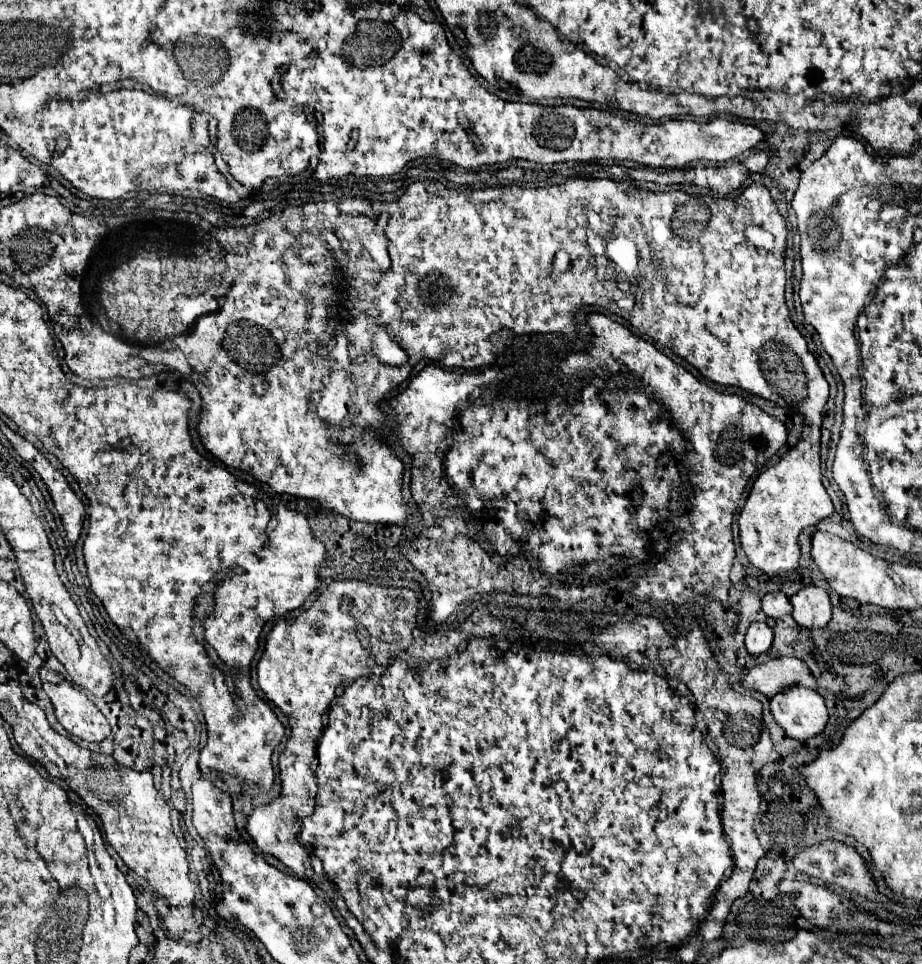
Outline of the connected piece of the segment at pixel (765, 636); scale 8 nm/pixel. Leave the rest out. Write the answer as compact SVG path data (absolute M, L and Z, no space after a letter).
M752 622L746 632L746 650L752 656L764 654L772 646L772 638L774 634L766 622Z

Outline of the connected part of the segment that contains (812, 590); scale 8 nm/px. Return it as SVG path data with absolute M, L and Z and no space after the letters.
M806 586L790 598L792 618L804 628L824 628L832 616L832 602L824 588Z

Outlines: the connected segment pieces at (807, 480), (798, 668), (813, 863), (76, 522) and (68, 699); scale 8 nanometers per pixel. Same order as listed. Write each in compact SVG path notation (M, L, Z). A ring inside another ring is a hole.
M804 428L792 452L786 452L778 464L762 472L740 512L740 540L748 560L764 574L778 576L798 568L800 546L798 536L806 526L814 526L828 518L834 508L822 486L820 460L820 428Z
M774 658L764 664L754 666L742 680L742 686L748 690L762 692L772 698L778 692L788 690L790 686L816 688L816 680L810 668L798 658Z
M822 840L818 844L810 846L810 848L802 850L800 854L796 854L792 864L798 872L804 872L804 874L820 878L820 880L828 880L828 882L838 884L838 886L848 888L848 890L856 890L856 892L860 892L862 896L866 896L870 900L878 900L880 892L878 892L874 876L870 874L864 858L852 846L848 846L840 840Z
M16 434L16 440L10 440L10 444L14 446L14 450L24 458L28 460L34 470L42 476L44 484L48 486L50 490L50 496L54 500L54 508L58 512L58 516L62 518L62 524L64 524L64 530L66 530L66 536L68 540L76 542L78 536L80 536L80 530L82 530L82 518L84 518L84 504L82 500L74 494L74 490L70 488L68 480L62 476L60 470L56 470L42 454L40 450L28 442L24 436Z
M40 668L40 680L54 706L58 722L70 734L82 740L104 740L108 736L108 720L86 694L76 690L64 676L48 668Z

